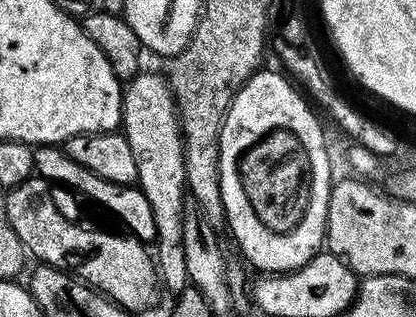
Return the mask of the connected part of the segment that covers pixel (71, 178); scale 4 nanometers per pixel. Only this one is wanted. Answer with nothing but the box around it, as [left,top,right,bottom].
[33,144,156,244]

